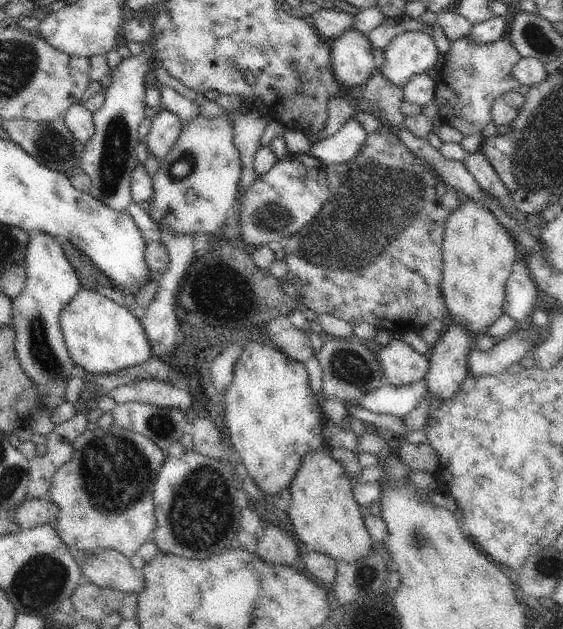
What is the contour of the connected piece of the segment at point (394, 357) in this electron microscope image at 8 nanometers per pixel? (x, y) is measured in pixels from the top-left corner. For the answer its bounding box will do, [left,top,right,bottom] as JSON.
[376,339,430,386]

